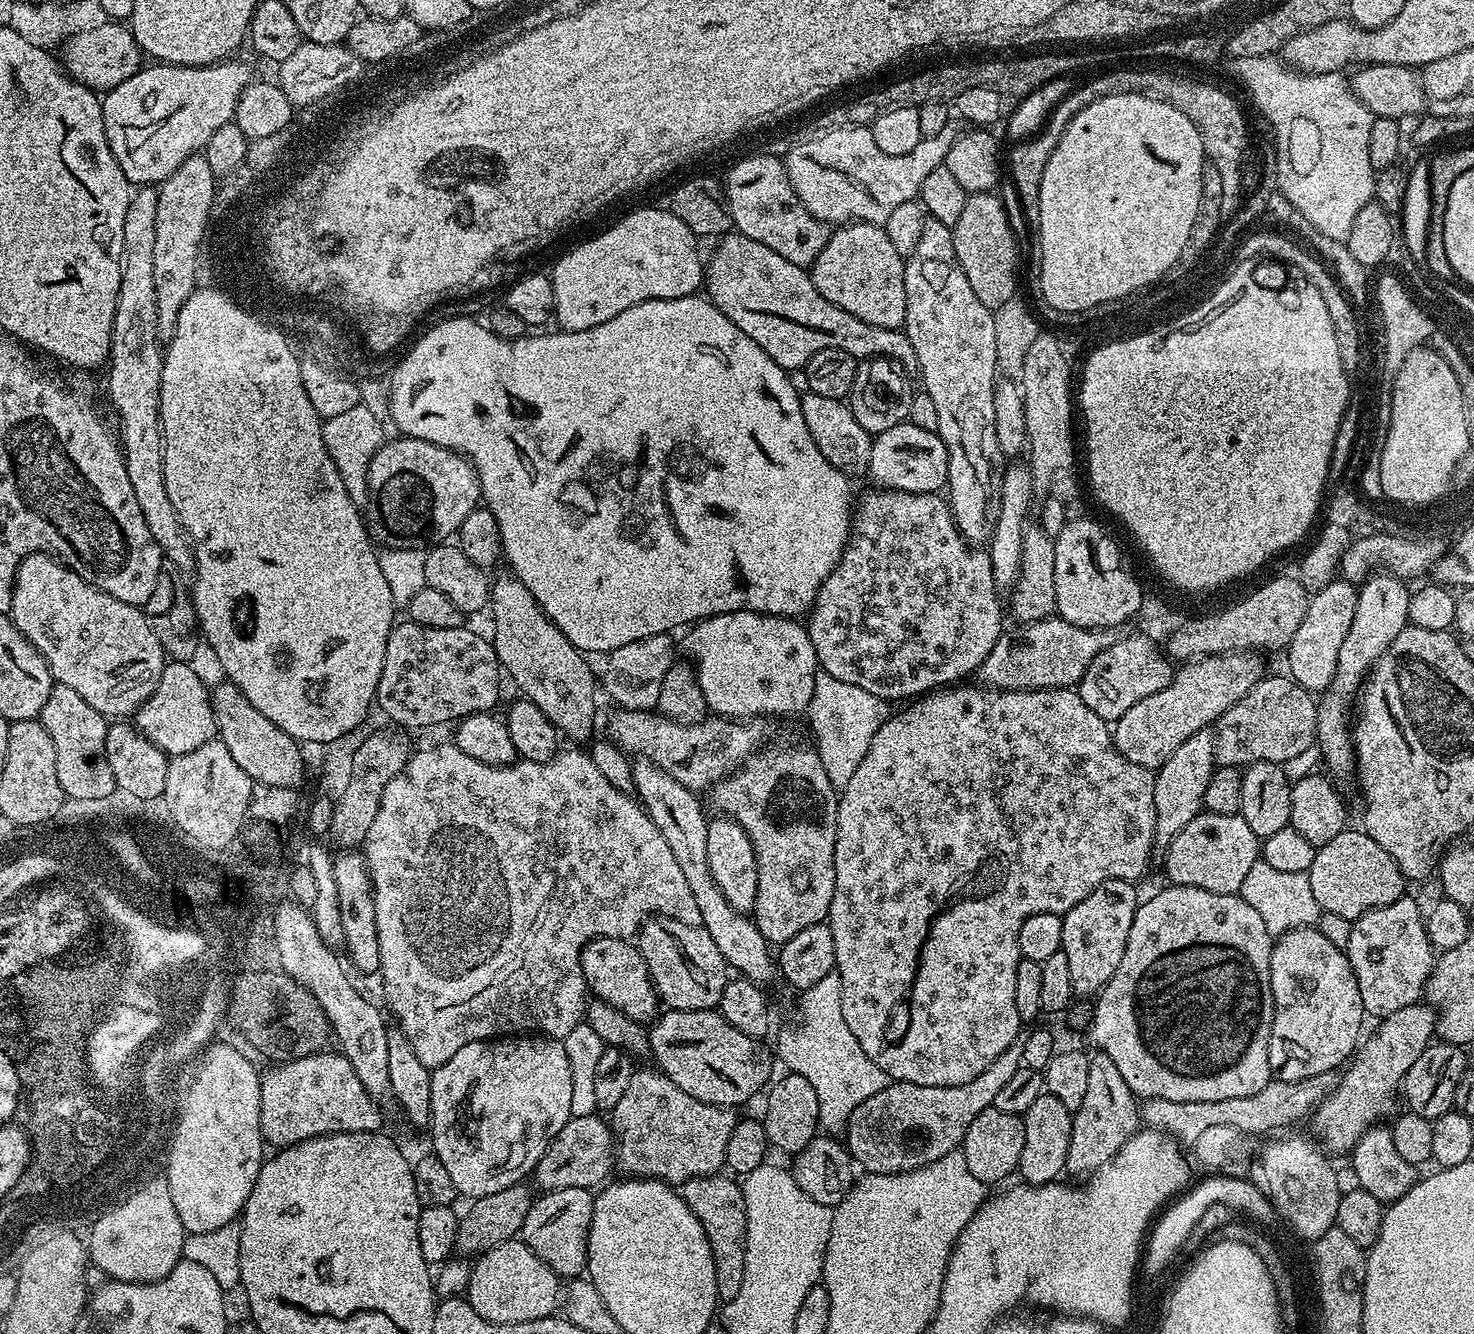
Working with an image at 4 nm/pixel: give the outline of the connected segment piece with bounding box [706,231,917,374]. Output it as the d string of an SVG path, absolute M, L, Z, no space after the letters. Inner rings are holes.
M733 231L731 234L725 234L719 237L716 249L712 252L712 257L706 260L706 288L708 284L707 299L746 338L758 342L762 350L778 366L785 370L794 368L803 368L818 350L846 350L846 354L857 358L887 358L895 360L905 373L912 374L917 371L916 355L914 346L910 346L910 338L906 338L904 331L898 328L883 328L882 326L870 326L862 322L862 318L854 318L854 314L846 314L834 302L826 302L822 294L814 286L811 275L805 269L794 266L794 262L786 262L782 254L774 254L770 246L762 246L762 242L754 242L754 238L746 238L740 232Z

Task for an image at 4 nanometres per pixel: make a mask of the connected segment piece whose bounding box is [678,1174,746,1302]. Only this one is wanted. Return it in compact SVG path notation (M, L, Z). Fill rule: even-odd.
M717 1174L714 1176L699 1176L679 1185L678 1191L683 1200L690 1206L690 1210L702 1222L706 1230L706 1238L710 1242L710 1250L714 1254L714 1282L716 1283L716 1294L721 1301L732 1300L738 1290L741 1289L742 1276L746 1271L746 1202L744 1201L744 1190L739 1183L731 1180L731 1175Z

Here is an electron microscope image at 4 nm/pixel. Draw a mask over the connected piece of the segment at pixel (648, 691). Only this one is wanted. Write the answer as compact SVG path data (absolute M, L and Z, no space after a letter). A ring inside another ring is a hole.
M667 632L654 634L650 638L638 638L638 642L629 642L626 646L618 646L618 650L607 653L608 665L602 672L602 692L609 696L621 709L630 708L639 712L655 709L658 702L658 690L662 690L662 678L666 678L666 670L677 659L676 648L672 645L673 637Z

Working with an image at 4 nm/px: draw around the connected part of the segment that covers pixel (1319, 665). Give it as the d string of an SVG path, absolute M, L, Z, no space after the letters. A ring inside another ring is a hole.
M1337 578L1322 590L1311 593L1306 606L1306 618L1298 625L1294 638L1288 643L1288 668L1293 680L1311 694L1323 693L1334 676L1338 662L1338 650L1346 634L1350 634L1350 622L1354 622L1354 606L1358 606L1358 588L1348 580Z

